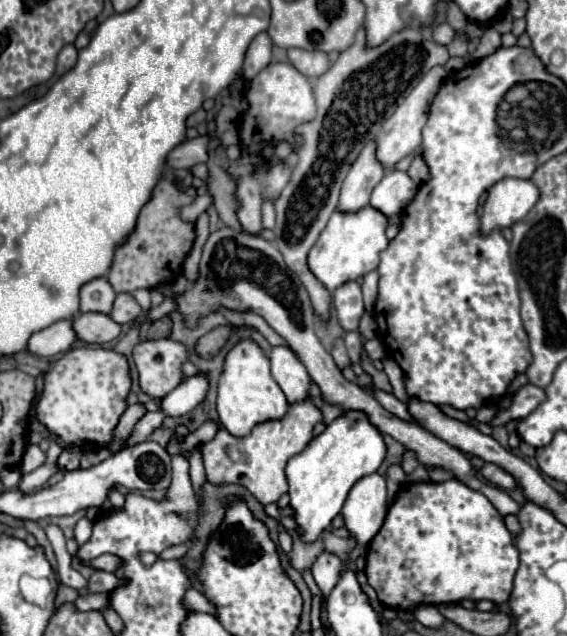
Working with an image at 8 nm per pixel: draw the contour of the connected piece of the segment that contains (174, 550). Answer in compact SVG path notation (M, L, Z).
M191 539L191 541L187 541L187 543L181 543L181 545L177 545L177 547L169 547L169 549L165 549L159 557L161 557L161 559L179 559L179 557L183 557L183 555L191 549L193 543L195 543L195 539Z

